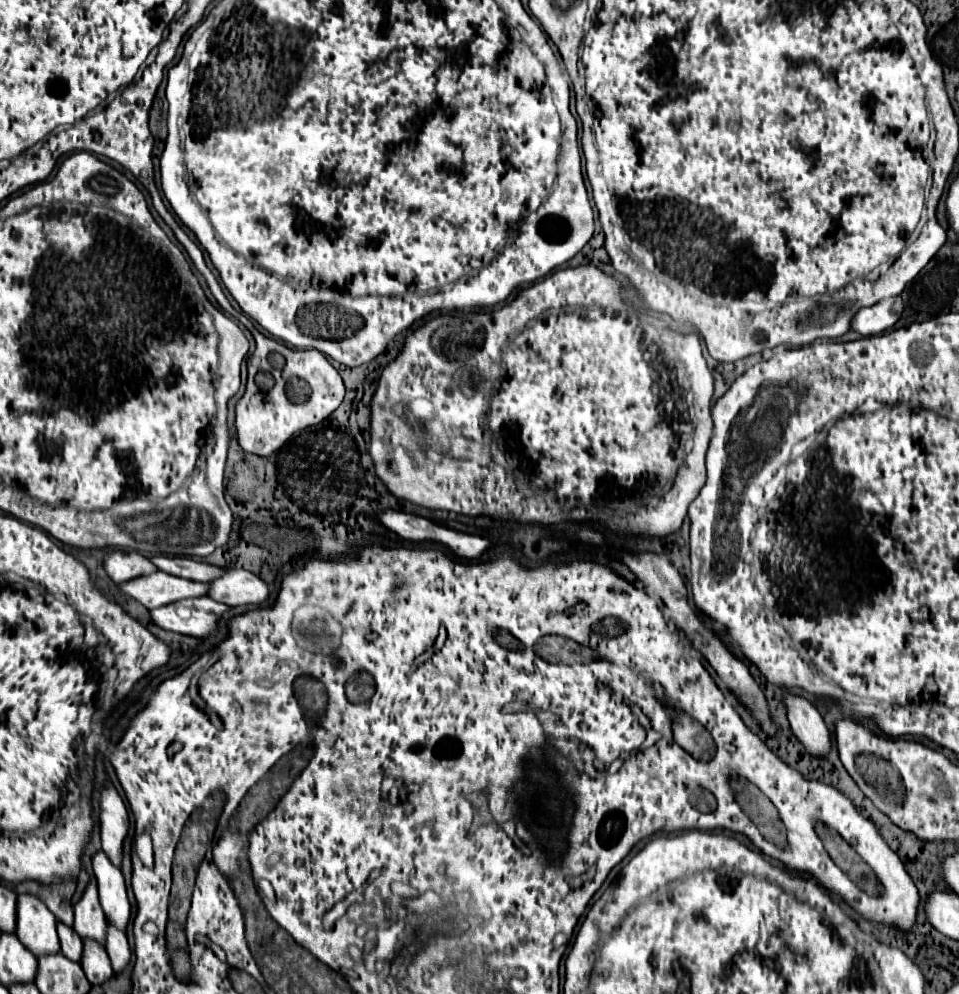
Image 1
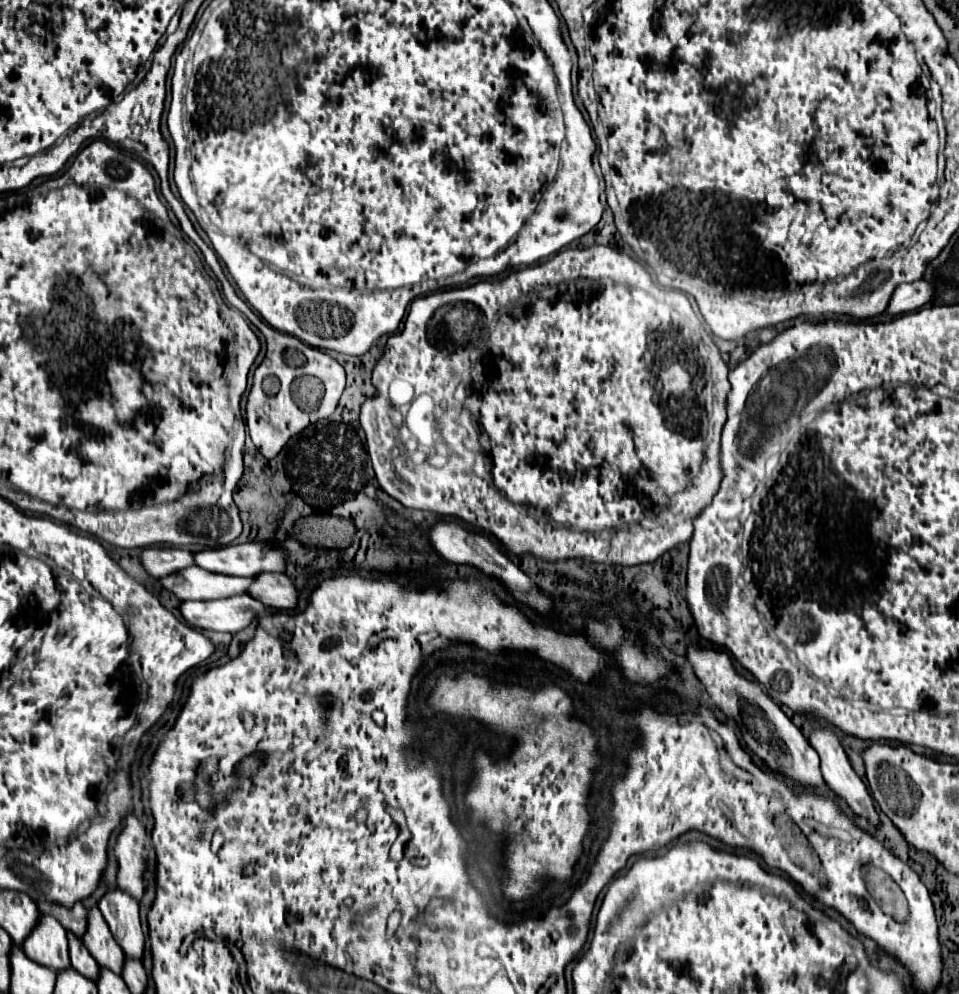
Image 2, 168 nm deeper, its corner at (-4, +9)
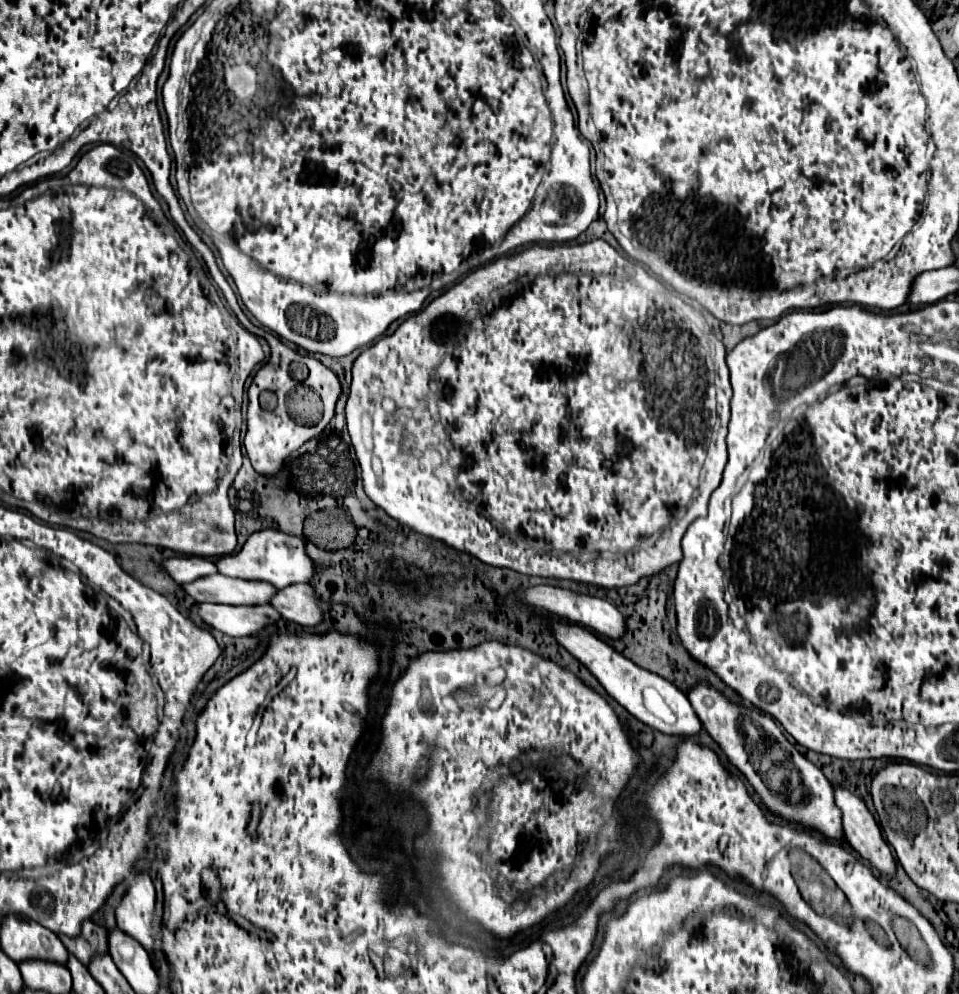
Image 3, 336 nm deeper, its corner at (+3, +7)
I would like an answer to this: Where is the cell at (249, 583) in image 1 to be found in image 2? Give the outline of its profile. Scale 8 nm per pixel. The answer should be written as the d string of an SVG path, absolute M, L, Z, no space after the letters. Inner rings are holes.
M263 573L263 577L255 577L249 595L273 609L295 609L299 603L293 581L283 573Z

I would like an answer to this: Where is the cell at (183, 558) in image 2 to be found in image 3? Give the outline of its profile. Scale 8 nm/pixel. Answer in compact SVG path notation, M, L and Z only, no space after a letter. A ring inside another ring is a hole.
M176 555L176 557L166 557L162 561L162 569L178 583L190 583L198 577L212 575L216 573L216 565L212 559L206 557L196 557L196 555Z

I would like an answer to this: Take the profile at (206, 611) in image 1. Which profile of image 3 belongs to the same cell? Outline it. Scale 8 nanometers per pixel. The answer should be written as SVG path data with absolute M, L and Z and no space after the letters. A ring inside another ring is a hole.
M200 603L198 605L200 619L224 635L244 637L258 633L264 625L280 619L280 613L272 609L272 605L214 605Z

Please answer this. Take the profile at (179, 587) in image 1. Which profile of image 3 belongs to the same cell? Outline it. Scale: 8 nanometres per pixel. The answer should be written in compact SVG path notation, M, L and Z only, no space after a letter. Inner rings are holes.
M224 575L200 577L182 585L194 601L202 603L226 603L226 605L264 605L276 593L276 587L264 581L244 581Z

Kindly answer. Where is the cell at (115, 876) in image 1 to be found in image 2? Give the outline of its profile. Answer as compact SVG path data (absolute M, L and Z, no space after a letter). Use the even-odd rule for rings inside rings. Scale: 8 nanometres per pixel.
M115 889L115 891L109 891L101 899L99 911L105 917L113 939L119 941L119 947L123 949L125 957L143 959L145 935L143 935L143 929L139 923L137 901L127 897L127 893Z

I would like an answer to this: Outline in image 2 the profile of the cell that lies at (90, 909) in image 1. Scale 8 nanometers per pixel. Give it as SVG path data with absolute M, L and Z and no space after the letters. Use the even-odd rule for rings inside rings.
M93 907L89 911L89 927L83 937L83 943L89 949L89 953L93 955L93 959L103 969L109 969L109 971L121 975L125 955L119 949L119 945L115 943L115 939L111 937L111 931L107 929L107 923L103 921L103 915L99 913L97 907Z

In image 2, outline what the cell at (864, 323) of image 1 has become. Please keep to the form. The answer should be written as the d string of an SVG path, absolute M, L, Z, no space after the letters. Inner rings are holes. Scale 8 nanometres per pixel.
M919 279L913 283L903 283L895 289L891 303L887 307L887 313L891 315L901 315L901 313L909 313L909 311L917 311L919 307L923 307L925 303L929 303L935 295L933 283Z

